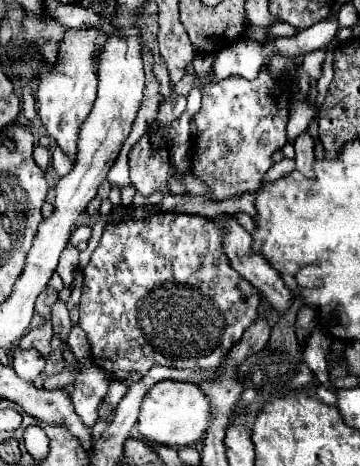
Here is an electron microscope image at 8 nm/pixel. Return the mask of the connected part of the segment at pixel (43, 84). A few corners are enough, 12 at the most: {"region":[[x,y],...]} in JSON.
{"region":[[70,30],[40,66],[38,116],[74,156],[98,86],[98,30]]}

